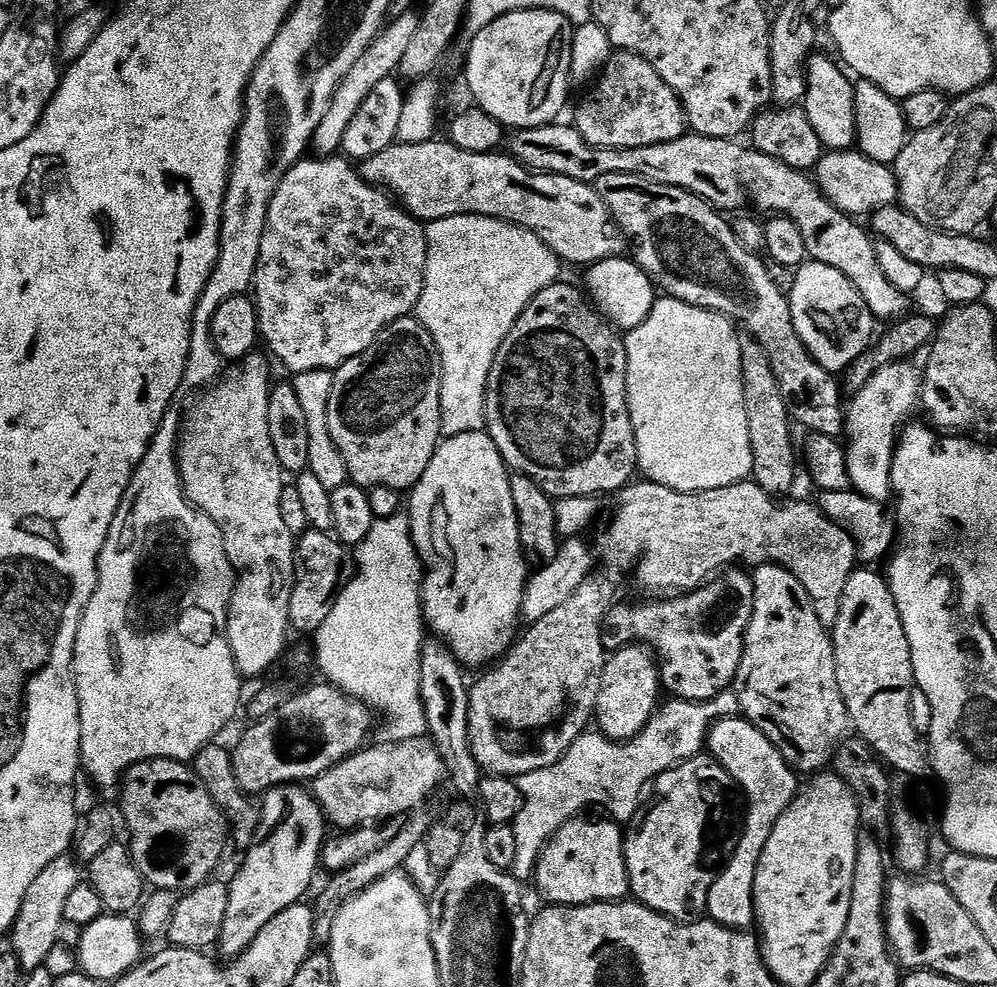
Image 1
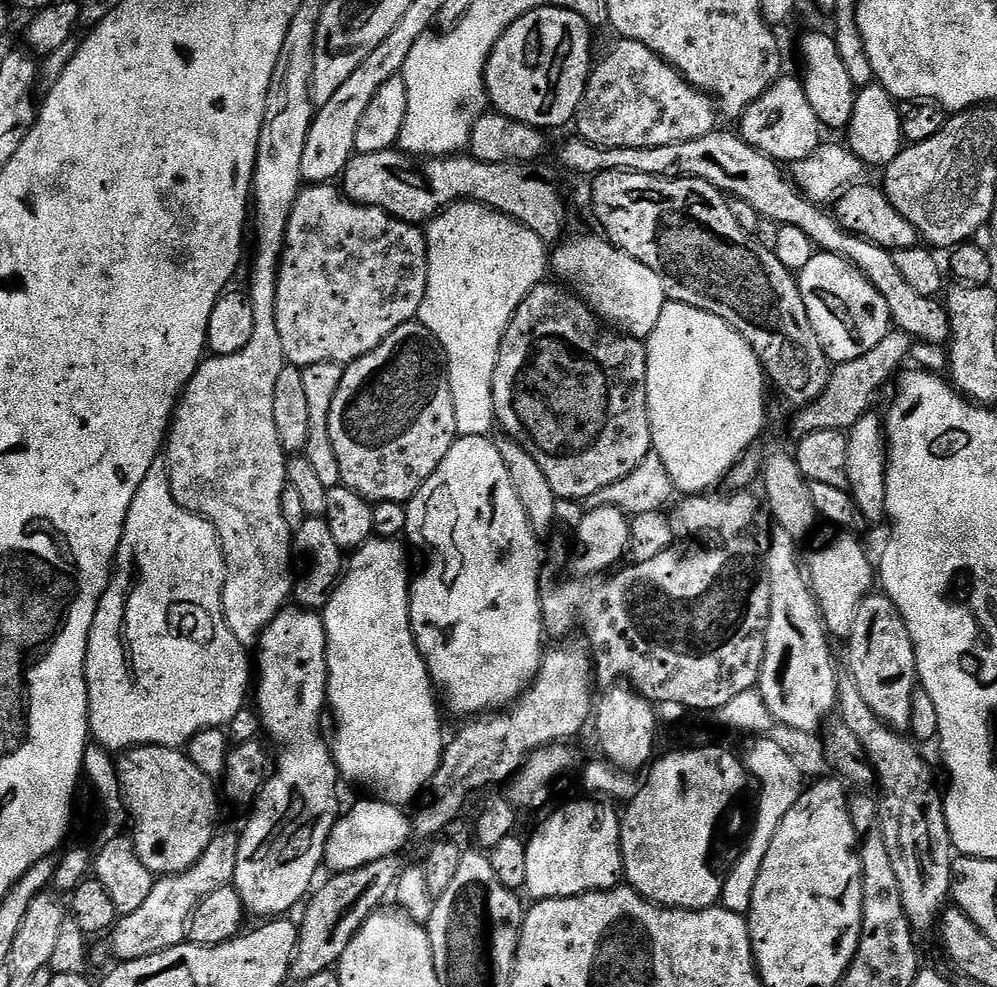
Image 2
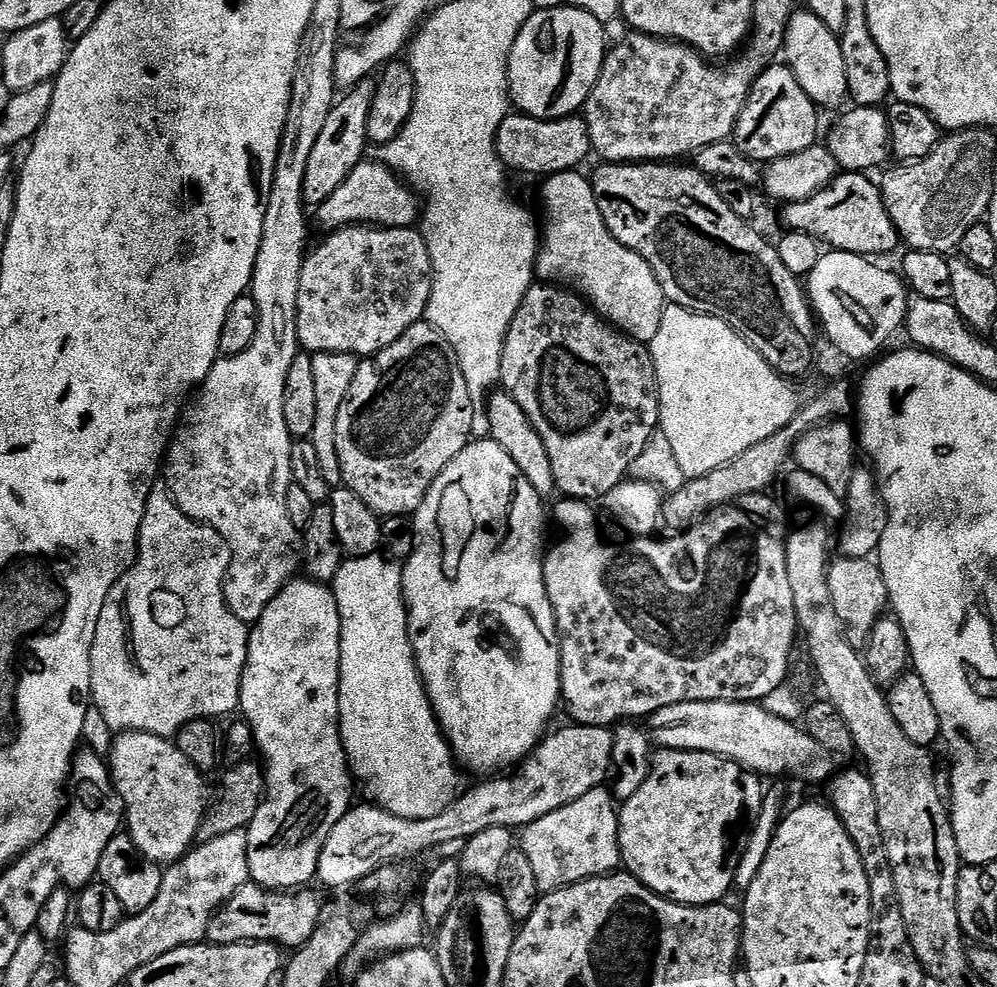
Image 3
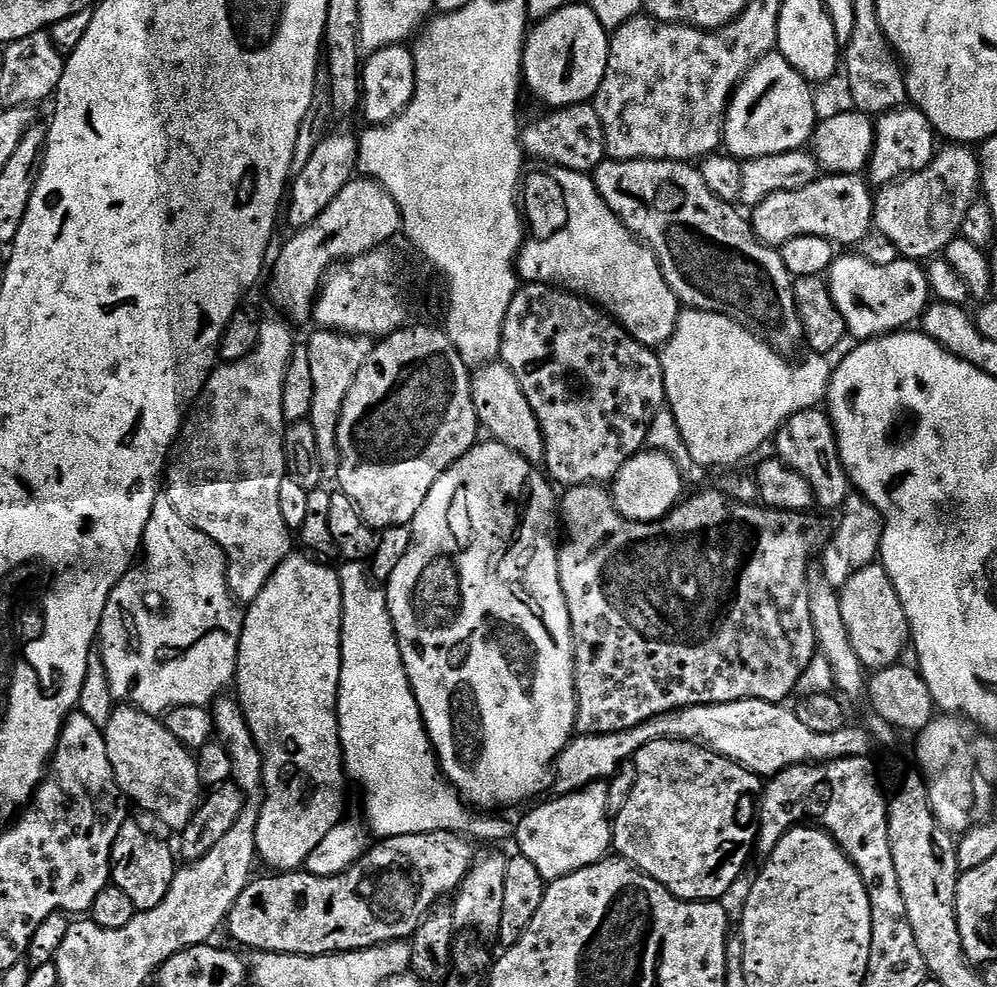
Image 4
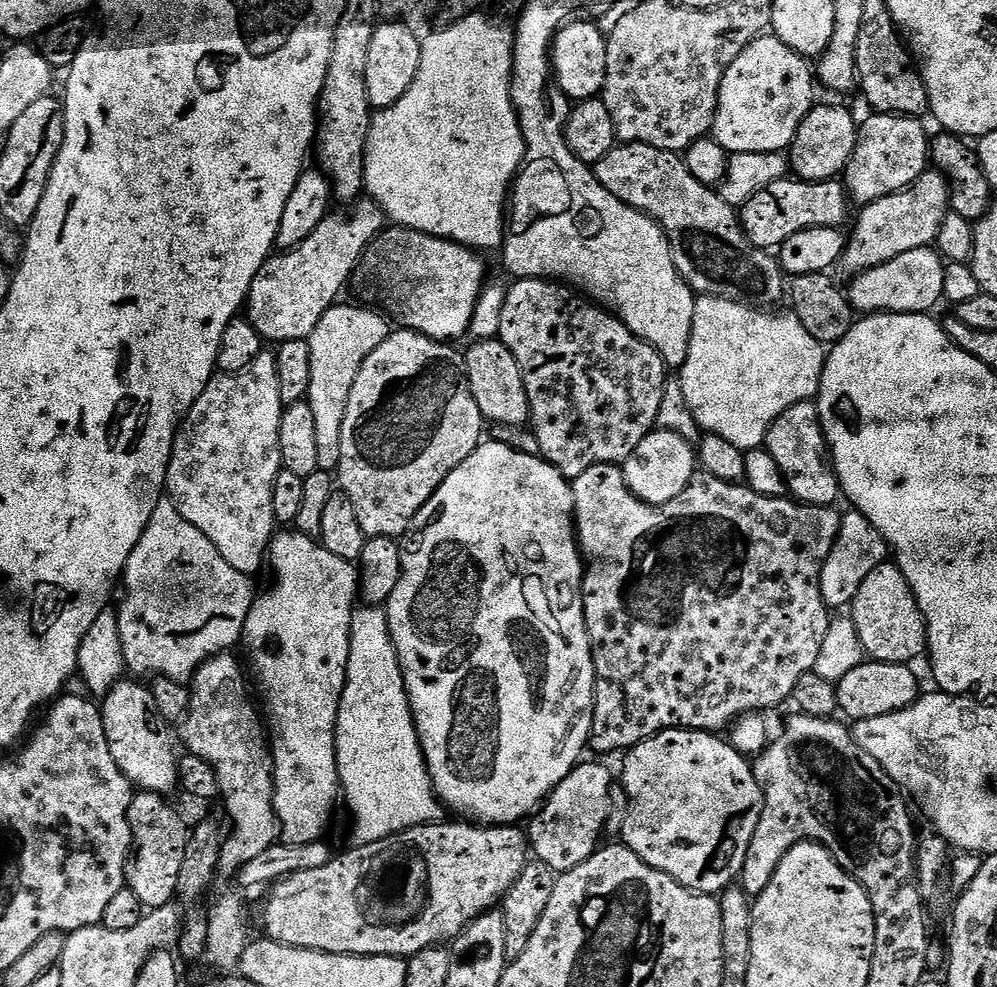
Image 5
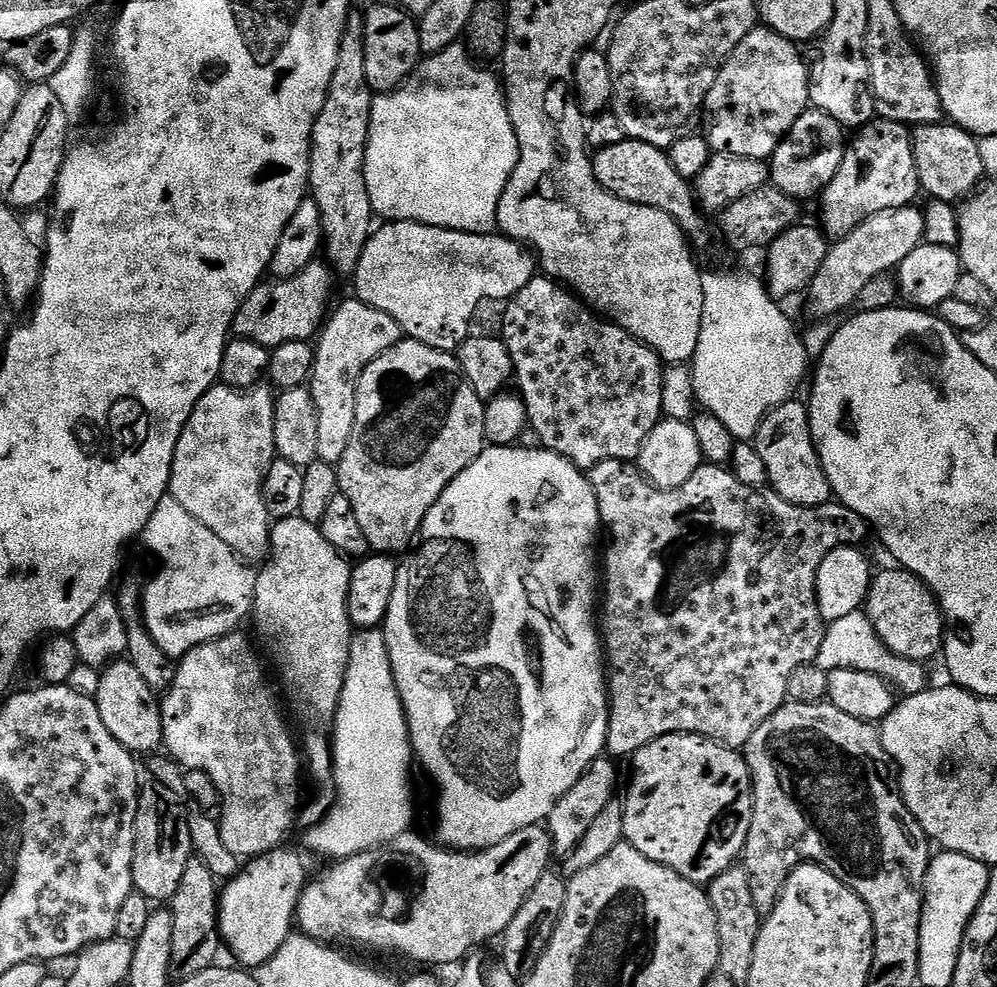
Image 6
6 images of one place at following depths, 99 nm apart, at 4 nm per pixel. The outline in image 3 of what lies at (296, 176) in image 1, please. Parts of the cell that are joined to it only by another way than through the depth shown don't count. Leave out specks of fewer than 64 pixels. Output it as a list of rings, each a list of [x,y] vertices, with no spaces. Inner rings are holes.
[[[345,226],[327,233],[328,236],[313,252],[309,251],[304,256],[300,266],[298,278],[298,300],[294,321],[296,325],[296,342],[305,353],[315,354],[318,352],[337,352],[338,354],[350,354],[357,358],[367,358],[381,352],[390,342],[398,342],[410,326],[421,323],[425,319],[430,294],[432,293],[432,263],[428,247],[424,241],[424,235],[415,227],[411,228],[378,228],[375,226]]]

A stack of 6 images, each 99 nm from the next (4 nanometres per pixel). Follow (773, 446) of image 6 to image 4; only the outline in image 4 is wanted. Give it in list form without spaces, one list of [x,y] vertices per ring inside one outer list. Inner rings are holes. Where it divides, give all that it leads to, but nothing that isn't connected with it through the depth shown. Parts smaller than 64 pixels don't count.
[[[807,408],[791,416],[774,437],[775,455],[802,476],[812,491],[813,501],[824,508],[839,510],[850,494],[850,481],[840,461],[836,431],[827,411]]]

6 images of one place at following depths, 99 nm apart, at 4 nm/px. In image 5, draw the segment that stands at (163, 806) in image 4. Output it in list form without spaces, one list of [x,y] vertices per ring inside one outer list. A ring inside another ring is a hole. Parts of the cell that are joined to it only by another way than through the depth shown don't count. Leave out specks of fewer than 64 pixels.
[[[125,678],[103,697],[106,742],[110,746],[110,754],[114,754],[114,762],[118,762],[118,770],[122,770],[122,774],[126,774],[126,778],[137,789],[169,794],[168,792],[177,791],[178,788],[178,752],[172,749],[172,740],[164,729],[167,727],[156,711],[151,687],[144,685],[143,688],[140,684],[143,683]]]

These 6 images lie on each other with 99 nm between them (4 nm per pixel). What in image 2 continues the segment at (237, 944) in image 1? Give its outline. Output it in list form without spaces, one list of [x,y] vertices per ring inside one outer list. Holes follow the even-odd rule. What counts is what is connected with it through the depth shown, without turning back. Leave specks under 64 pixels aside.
[[[285,606],[280,609],[280,612],[273,620],[268,623],[266,630],[260,635],[258,641],[258,649],[260,648],[260,681],[255,681],[254,684],[254,707],[260,713],[260,723],[263,731],[268,732],[276,739],[276,744],[280,748],[284,748],[280,752],[280,761],[275,761],[274,771],[268,780],[265,781],[264,787],[255,801],[254,807],[251,809],[252,816],[237,839],[238,862],[236,863],[236,879],[234,887],[236,892],[242,898],[245,909],[249,913],[252,912],[256,916],[264,916],[260,918],[280,918],[305,897],[313,891],[314,883],[312,879],[316,876],[316,871],[322,868],[324,864],[324,847],[328,841],[330,830],[336,824],[338,817],[341,815],[342,807],[340,808],[340,796],[336,793],[336,787],[342,784],[340,771],[336,769],[336,762],[332,759],[332,749],[329,741],[323,740],[320,737],[320,715],[326,712],[328,704],[328,639],[326,638],[326,630],[324,629],[324,617],[319,611],[301,608],[299,606]]]

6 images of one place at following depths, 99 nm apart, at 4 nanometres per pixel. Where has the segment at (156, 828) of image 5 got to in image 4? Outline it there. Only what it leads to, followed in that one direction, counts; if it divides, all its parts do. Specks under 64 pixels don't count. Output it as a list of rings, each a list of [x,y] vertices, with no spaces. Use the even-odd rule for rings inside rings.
[[[126,822],[112,851],[111,883],[128,895],[137,912],[145,912],[166,898],[166,890],[170,890],[178,871],[176,860],[178,856],[173,845],[171,848],[164,840],[151,840],[142,829]]]

